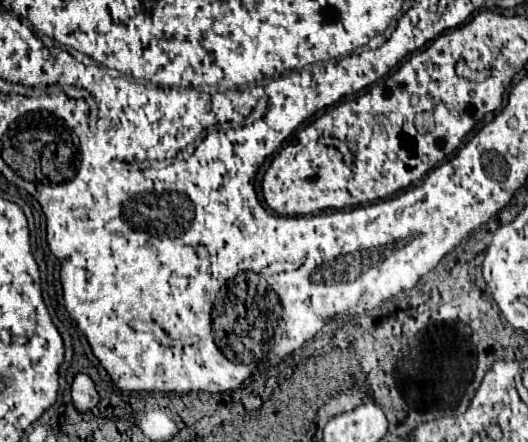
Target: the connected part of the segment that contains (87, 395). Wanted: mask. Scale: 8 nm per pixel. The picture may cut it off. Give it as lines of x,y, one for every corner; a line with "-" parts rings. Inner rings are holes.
77,374
71,386
71,398
79,412
87,412
99,404
99,392
87,374

